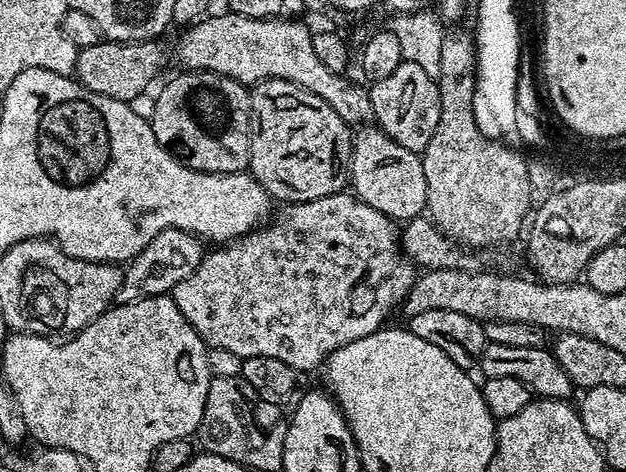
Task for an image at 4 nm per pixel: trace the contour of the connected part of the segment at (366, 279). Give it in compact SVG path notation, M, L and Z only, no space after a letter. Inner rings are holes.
M352 192L323 196L319 200L310 202L285 204L280 209L281 211L277 215L275 215L276 213L272 215L273 222L266 221L250 230L248 234L243 234L220 248L213 248L210 254L208 251L202 257L199 268L195 268L195 272L191 272L191 276L187 276L187 280L179 280L179 284L175 284L175 288L171 291L171 297L175 300L179 312L183 312L183 316L187 316L187 324L191 324L191 328L195 328L195 332L199 332L206 347L227 348L227 352L235 352L235 356L239 356L243 360L251 356L272 356L275 360L283 360L283 364L291 364L291 368L308 372L308 370L315 369L316 366L318 369L325 359L339 348L382 329L388 323L385 321L388 320L393 306L400 307L404 303L405 297L408 296L409 290L417 281L419 274L399 241L398 223Z

